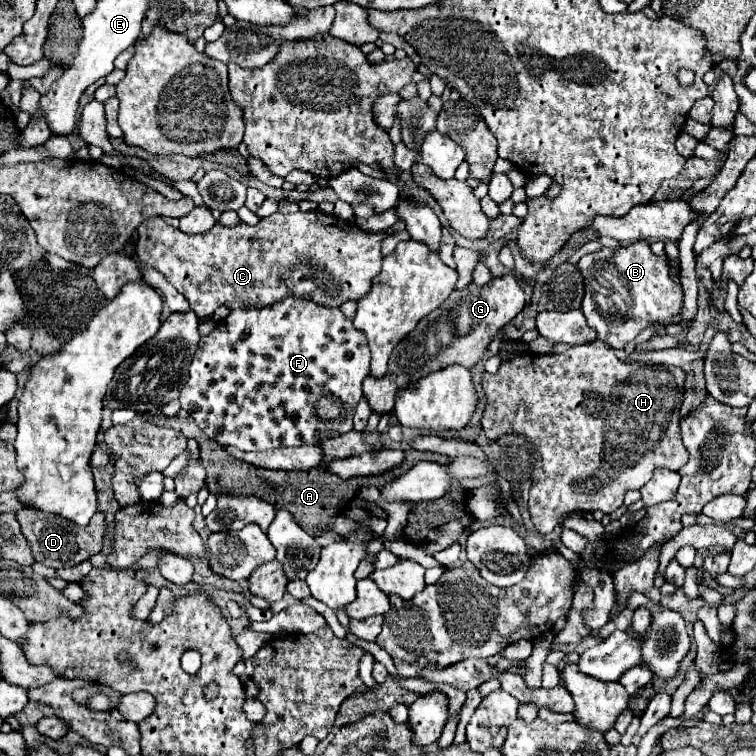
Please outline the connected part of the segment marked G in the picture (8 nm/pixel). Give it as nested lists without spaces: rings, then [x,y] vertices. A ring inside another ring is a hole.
[[[502,275],[492,277],[486,287],[470,285],[462,291],[452,291],[450,297],[434,309],[430,315],[426,315],[412,333],[408,333],[392,351],[388,373],[380,379],[368,375],[364,379],[364,397],[370,403],[370,407],[378,413],[390,413],[394,409],[394,399],[398,393],[398,387],[404,387],[436,369],[448,367],[452,363],[464,365],[470,369],[476,361],[482,359],[490,339],[502,329],[508,321],[512,321],[526,303],[526,295],[522,285],[514,275]]]

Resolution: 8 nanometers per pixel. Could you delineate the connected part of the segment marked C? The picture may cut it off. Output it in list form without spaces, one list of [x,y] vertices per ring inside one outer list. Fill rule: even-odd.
[[[320,211],[310,213],[272,213],[258,221],[258,225],[238,223],[234,227],[214,225],[206,233],[188,235],[182,233],[178,227],[172,227],[162,217],[150,217],[138,225],[138,243],[136,253],[144,265],[154,267],[160,271],[168,283],[172,283],[190,303],[190,309],[200,317],[208,319],[220,305],[228,305],[232,309],[240,305],[272,305],[280,297],[288,293],[296,293],[298,297],[312,297],[322,305],[342,305],[348,299],[364,297],[374,277],[382,269],[382,253],[380,241],[384,233],[368,233],[360,227],[336,217],[324,215]],[[324,277],[324,289],[318,287],[316,279]]]

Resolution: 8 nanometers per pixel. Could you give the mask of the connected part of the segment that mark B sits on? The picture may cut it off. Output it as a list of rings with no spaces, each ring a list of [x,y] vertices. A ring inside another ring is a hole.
[[[636,241],[626,247],[602,247],[600,251],[584,255],[576,265],[584,277],[584,301],[582,301],[582,313],[586,315],[586,321],[590,327],[596,329],[600,341],[608,341],[614,349],[626,349],[630,341],[634,341],[644,329],[656,327],[656,335],[666,335],[664,321],[668,317],[674,317],[682,311],[684,293],[682,287],[674,285],[668,277],[668,255],[654,255],[648,241]]]

